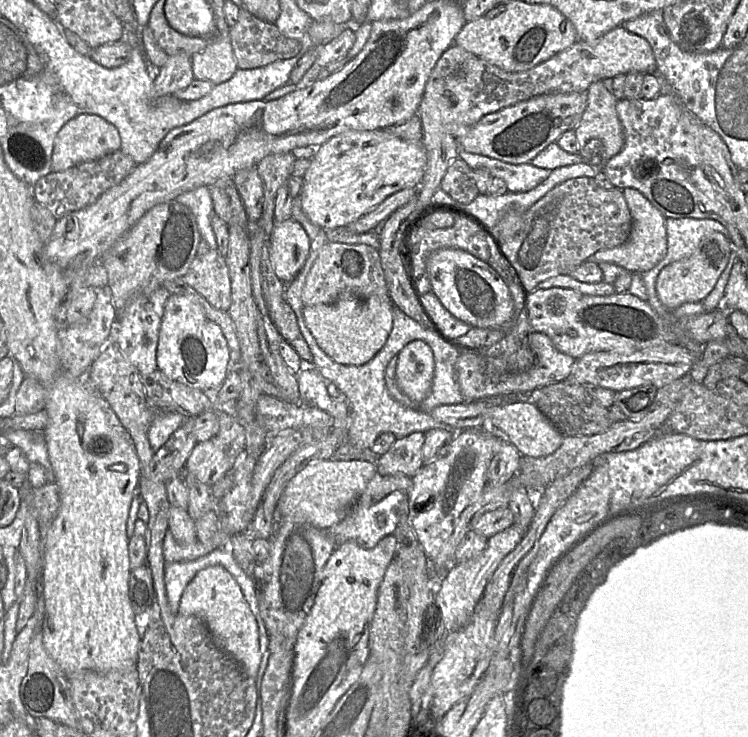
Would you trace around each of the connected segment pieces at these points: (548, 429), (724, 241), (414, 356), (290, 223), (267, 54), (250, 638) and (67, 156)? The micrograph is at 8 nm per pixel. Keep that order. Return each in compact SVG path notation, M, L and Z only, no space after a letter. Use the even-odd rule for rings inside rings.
M517 401L486 408L483 427L488 433L505 438L520 455L544 457L555 452L563 441L563 435L549 422L543 413L530 401Z
M710 232L700 241L694 253L664 267L656 280L660 302L669 309L676 309L689 302L702 302L714 288L726 268L732 253L731 241L719 232Z
M414 340L397 357L397 385L414 403L420 404L432 390L435 370L433 351L426 342Z
M293 218L276 222L268 240L268 254L273 270L285 284L303 268L309 252L310 238L304 227Z
M241 7L236 23L230 27L229 36L237 66L253 69L266 66L278 60L291 58L299 53L298 41L285 37L274 23L269 23Z
M211 566L198 572L183 593L179 613L201 619L215 644L238 662L247 676L256 679L261 662L257 622L240 586L226 569Z
M81 114L69 120L58 132L52 153L52 170L60 172L80 163L97 160L121 149L117 128L96 114Z

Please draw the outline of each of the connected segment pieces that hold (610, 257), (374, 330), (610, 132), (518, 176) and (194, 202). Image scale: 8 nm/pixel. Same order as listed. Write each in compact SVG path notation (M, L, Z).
M625 188L622 191L632 218L631 232L628 239L619 246L597 251L586 261L591 261L596 264L609 262L632 273L643 273L654 268L666 255L666 218L637 189Z
M389 297L339 298L333 304L304 306L305 323L320 348L345 365L369 362L383 347L393 327L393 303Z
M603 81L592 83L587 90L588 105L580 122L574 128L578 140L578 153L583 163L602 170L604 165L624 146L624 130L617 114L616 97L605 87Z
M461 150L459 156L471 169L483 168L494 178L503 179L509 192L530 191L546 180L551 173L551 170L537 167L532 163L511 164Z
M201 186L184 192L176 200L191 210L202 239L209 244L212 250L217 250L217 241L211 224L216 213L208 186Z

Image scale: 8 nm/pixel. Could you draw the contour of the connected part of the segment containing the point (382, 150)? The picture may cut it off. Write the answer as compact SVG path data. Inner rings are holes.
M387 129L347 131L319 146L311 165L303 176L300 192L302 209L314 224L334 230L347 227L373 209L387 197L407 187L419 187L427 165L427 153L422 142L403 140Z

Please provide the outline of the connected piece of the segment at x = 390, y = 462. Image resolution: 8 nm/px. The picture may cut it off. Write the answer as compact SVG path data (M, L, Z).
M414 432L397 438L391 448L378 457L376 470L380 475L405 474L412 477L424 464L422 447L425 433Z

